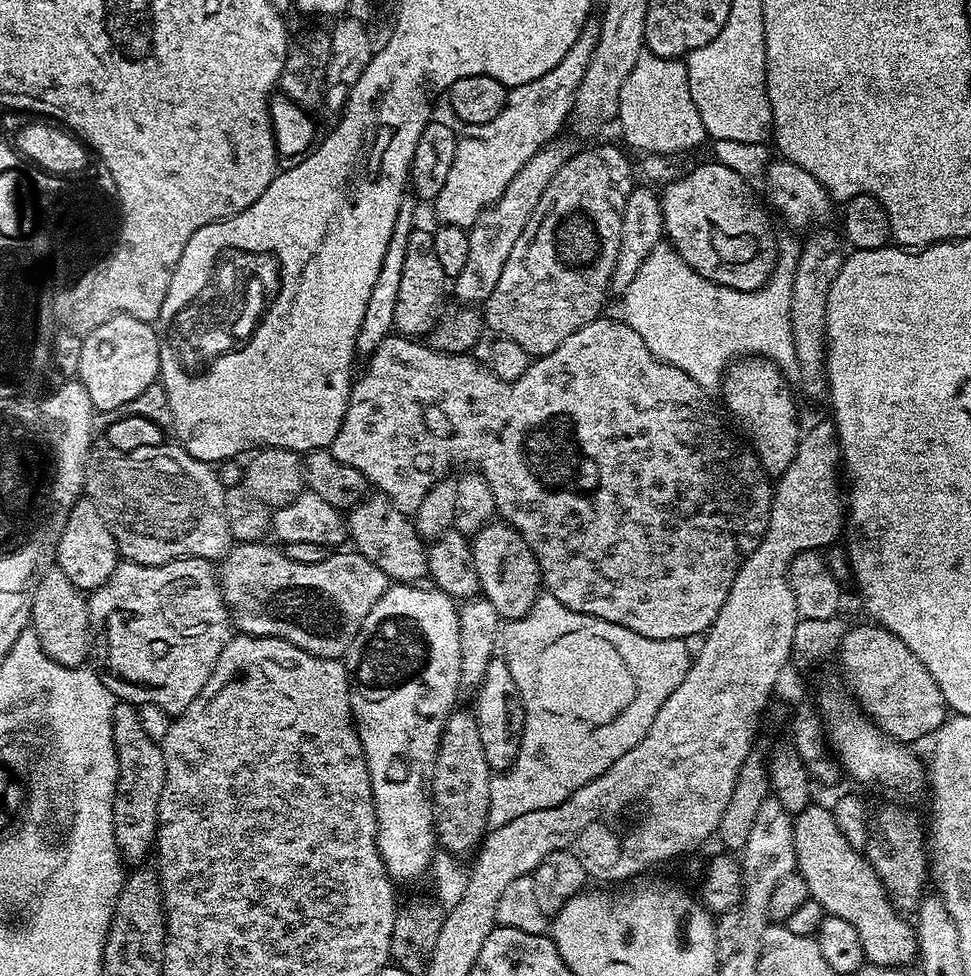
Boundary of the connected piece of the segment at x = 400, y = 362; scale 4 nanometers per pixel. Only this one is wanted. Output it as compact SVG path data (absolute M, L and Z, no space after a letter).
M594 319L574 330L574 334L570 334L558 350L533 359L526 374L512 384L494 375L487 363L480 361L479 364L475 355L437 352L416 338L399 334L387 336L378 350L367 357L365 364L368 365L364 373L353 379L346 414L330 450L340 464L354 466L354 470L362 473L379 495L387 496L394 506L398 506L398 510L409 514L415 514L418 506L422 506L422 498L426 498L429 488L441 479L442 474L447 473L444 471L448 463L461 460L464 466L471 466L484 475L494 494L499 519L518 530L530 546L540 567L540 578L547 595L558 598L558 602L570 610L626 626L634 630L634 634L642 634L646 638L683 641L687 641L688 636L700 638L707 633L714 618L718 618L718 610L722 610L738 570L766 534L774 484L769 473L760 465L755 451L748 446L739 448L732 441L731 434L724 429L723 422L716 417L708 401L709 393L700 388L698 382L682 370L661 362L623 319L604 319Z

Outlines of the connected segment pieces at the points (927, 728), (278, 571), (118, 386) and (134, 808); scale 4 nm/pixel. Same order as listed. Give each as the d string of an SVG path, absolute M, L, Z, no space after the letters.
M875 622L863 623L840 637L838 657L847 691L864 715L890 738L912 746L923 736L931 737L944 725L950 712L938 682L934 682L930 670L918 662L918 654L898 634Z
M236 542L228 549L228 553L225 554L223 560L219 561L218 579L220 581L220 593L224 596L224 605L228 607L228 614L232 617L233 625L246 636L277 636L280 640L288 640L294 646L298 646L302 650L306 650L318 658L338 660L347 657L348 647L354 642L358 630L362 630L366 614L370 614L374 602L378 602L378 598L382 598L382 594L390 587L388 575L382 570L378 570L378 566L374 566L374 562L370 562L362 553L355 550L349 550L349 552L340 552L344 550L336 550L322 562L307 564L306 562L294 562L287 554L281 551L279 547L276 548L271 548L268 542L257 542L255 544Z
M111 316L85 336L78 363L78 381L79 387L88 392L96 412L114 410L114 406L138 398L146 386L157 383L159 375L160 337L149 321L133 316Z
M117 702L112 715L114 746L118 758L118 778L114 798L114 830L116 845L125 861L140 860L153 851L156 843L158 802L166 778L164 750L142 727L140 709L135 704Z

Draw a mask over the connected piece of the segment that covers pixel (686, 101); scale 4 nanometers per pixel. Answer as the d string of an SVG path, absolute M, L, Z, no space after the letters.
M647 50L641 52L629 77L623 80L616 120L625 140L646 154L676 156L707 137L690 91L687 65L681 59L664 59Z

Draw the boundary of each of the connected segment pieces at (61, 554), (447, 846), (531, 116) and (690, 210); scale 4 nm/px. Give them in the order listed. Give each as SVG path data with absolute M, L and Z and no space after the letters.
M82 498L70 510L70 514L66 518L66 526L60 532L54 557L55 567L60 568L62 574L66 574L66 578L70 578L70 582L74 582L74 586L78 586L81 592L91 594L95 588L106 582L106 578L110 578L110 574L114 574L120 559L121 555L116 548L114 534L110 534L110 526L106 526L106 518L102 518L102 514L98 514L98 506L94 506L92 500Z
M453 711L444 724L432 775L432 819L439 847L457 858L475 853L489 831L490 782L494 775L482 751L478 722L471 711Z
M589 22L584 25L584 30L578 34L578 42L566 50L566 55L562 57L562 62L554 66L554 70L549 70L547 74L542 74L542 78L534 78L534 82L526 82L522 86L511 89L508 94L508 101L498 114L490 122L481 124L469 124L457 135L456 149L454 150L454 163L450 166L450 174L446 178L446 186L438 190L434 201L436 216L440 219L441 225L453 224L465 230L472 227L473 222L482 215L485 210L496 202L496 199L510 186L510 178L538 154L538 150L546 144L551 144L557 139L560 127L564 123L569 123L576 106L576 95L582 86L582 78L586 75L586 68L590 66L590 60L594 54L596 43L600 40L599 23Z
M709 163L698 165L689 176L677 175L663 185L659 202L660 212L664 215L664 235L671 248L694 271L702 274L702 278L739 292L753 292L768 283L777 271L773 217L763 203L760 205L756 201L756 196L752 193L753 185L748 180L720 163Z

